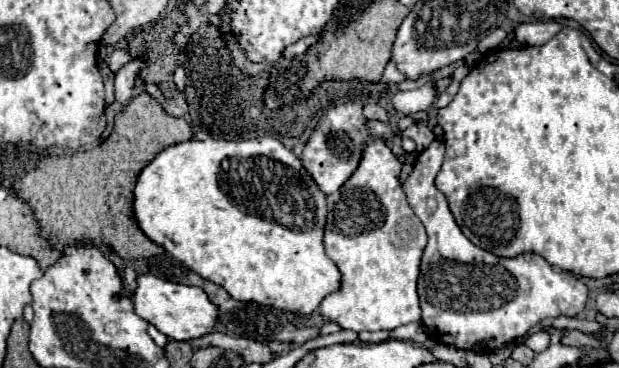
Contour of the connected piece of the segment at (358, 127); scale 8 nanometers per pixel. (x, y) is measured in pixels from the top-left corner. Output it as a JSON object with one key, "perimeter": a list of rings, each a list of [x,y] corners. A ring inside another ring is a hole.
{"perimeter":[[[346,102],[342,106],[328,108],[320,116],[318,126],[314,128],[314,132],[310,134],[310,138],[304,146],[302,164],[312,174],[316,184],[324,190],[324,194],[336,192],[356,172],[356,168],[362,160],[362,152],[364,152],[366,142],[374,142],[374,140],[388,142],[394,136],[392,126],[388,122],[368,120],[364,116],[362,108],[364,108],[362,102]],[[332,148],[336,148],[336,154],[332,152]]]}

